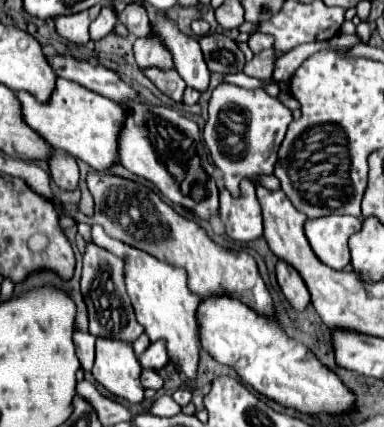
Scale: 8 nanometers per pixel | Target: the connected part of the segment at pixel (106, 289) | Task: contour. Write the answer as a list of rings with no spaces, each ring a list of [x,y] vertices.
[[[87,244],[83,256],[83,274],[81,274],[81,292],[89,308],[89,332],[93,336],[115,338],[133,342],[143,334],[143,326],[135,320],[135,312],[123,282],[123,260],[99,248],[97,244]]]

